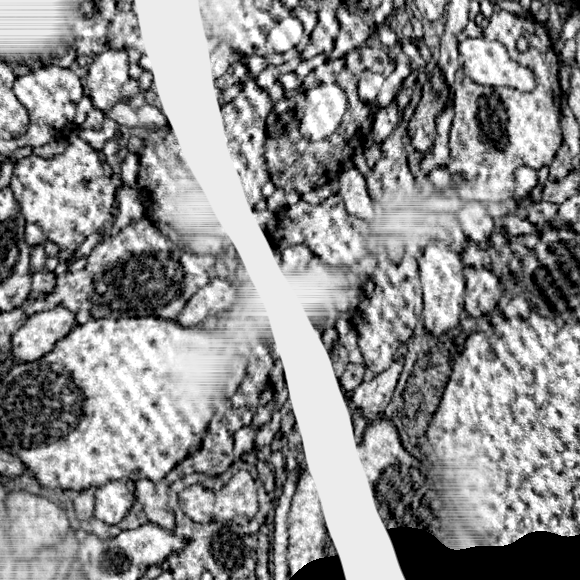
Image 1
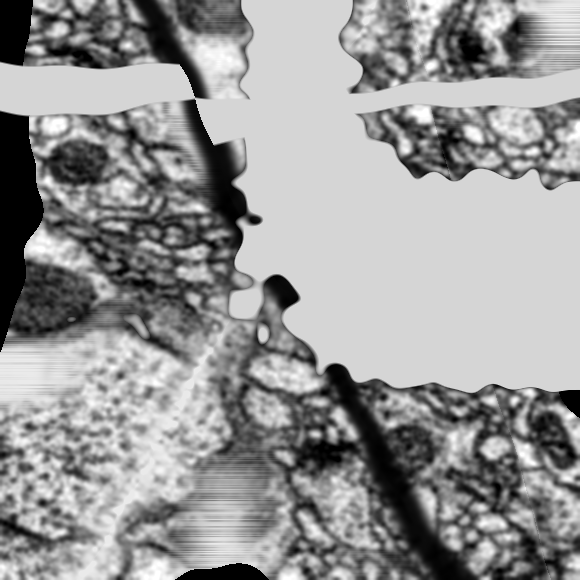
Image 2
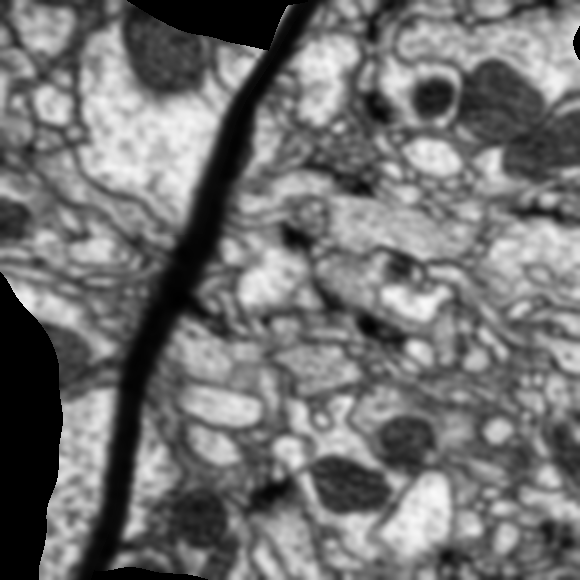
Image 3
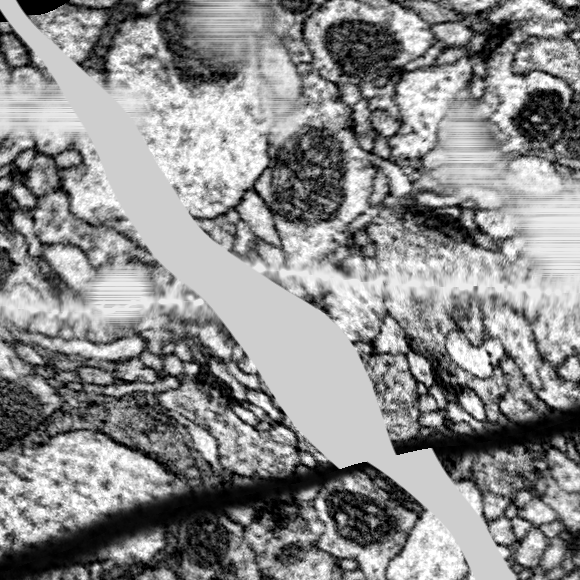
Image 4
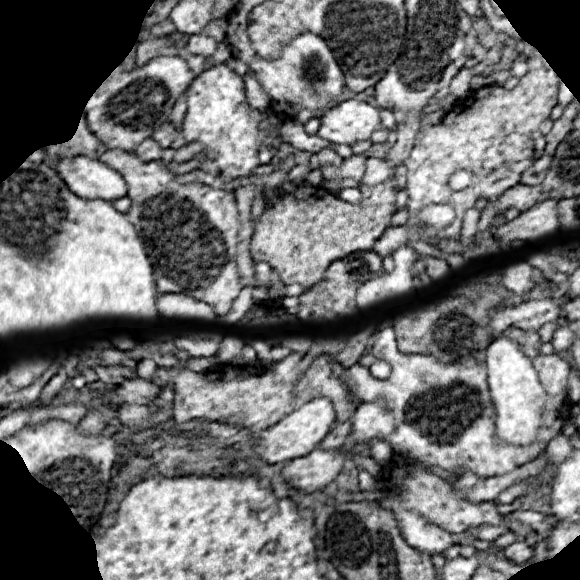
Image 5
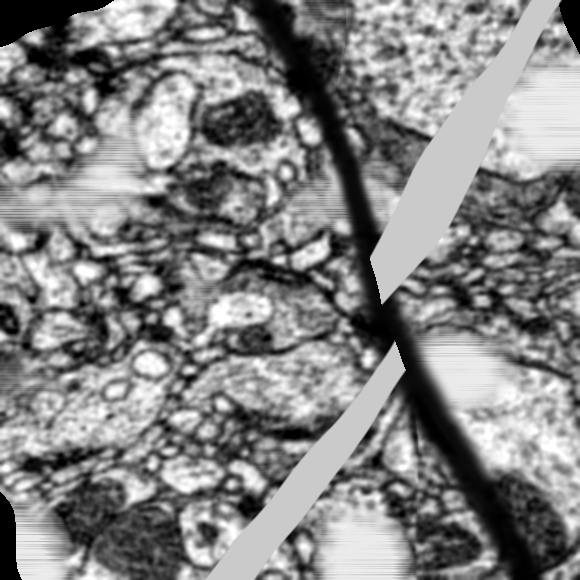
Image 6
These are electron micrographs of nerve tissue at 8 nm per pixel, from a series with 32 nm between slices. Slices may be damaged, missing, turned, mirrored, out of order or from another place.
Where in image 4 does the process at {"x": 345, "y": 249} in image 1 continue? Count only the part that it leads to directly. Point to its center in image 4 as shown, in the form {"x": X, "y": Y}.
{"x": 316, "y": 183}

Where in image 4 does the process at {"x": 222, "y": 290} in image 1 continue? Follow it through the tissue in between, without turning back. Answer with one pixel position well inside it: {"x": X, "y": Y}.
{"x": 254, "y": 213}

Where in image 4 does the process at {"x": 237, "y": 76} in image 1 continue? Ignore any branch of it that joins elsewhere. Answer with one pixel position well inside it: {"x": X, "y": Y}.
{"x": 413, "y": 249}

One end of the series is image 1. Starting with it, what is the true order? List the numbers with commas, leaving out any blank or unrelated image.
1, 6, 5, 3, 2, 4

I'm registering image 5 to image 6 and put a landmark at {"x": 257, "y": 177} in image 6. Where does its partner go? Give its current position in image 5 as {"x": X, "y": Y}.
{"x": 410, "y": 356}

